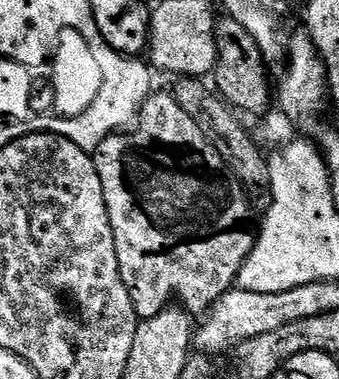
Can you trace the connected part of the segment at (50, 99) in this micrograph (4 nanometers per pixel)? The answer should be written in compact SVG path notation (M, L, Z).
M66 32L60 62L48 62L46 73L50 84L39 82L36 78L34 94L37 95L38 110L48 112L54 107L54 113L60 116L60 120L69 120L79 117L90 109L99 93L106 87L104 74L100 71L100 62L92 58L92 46L104 45L105 40L100 32Z

